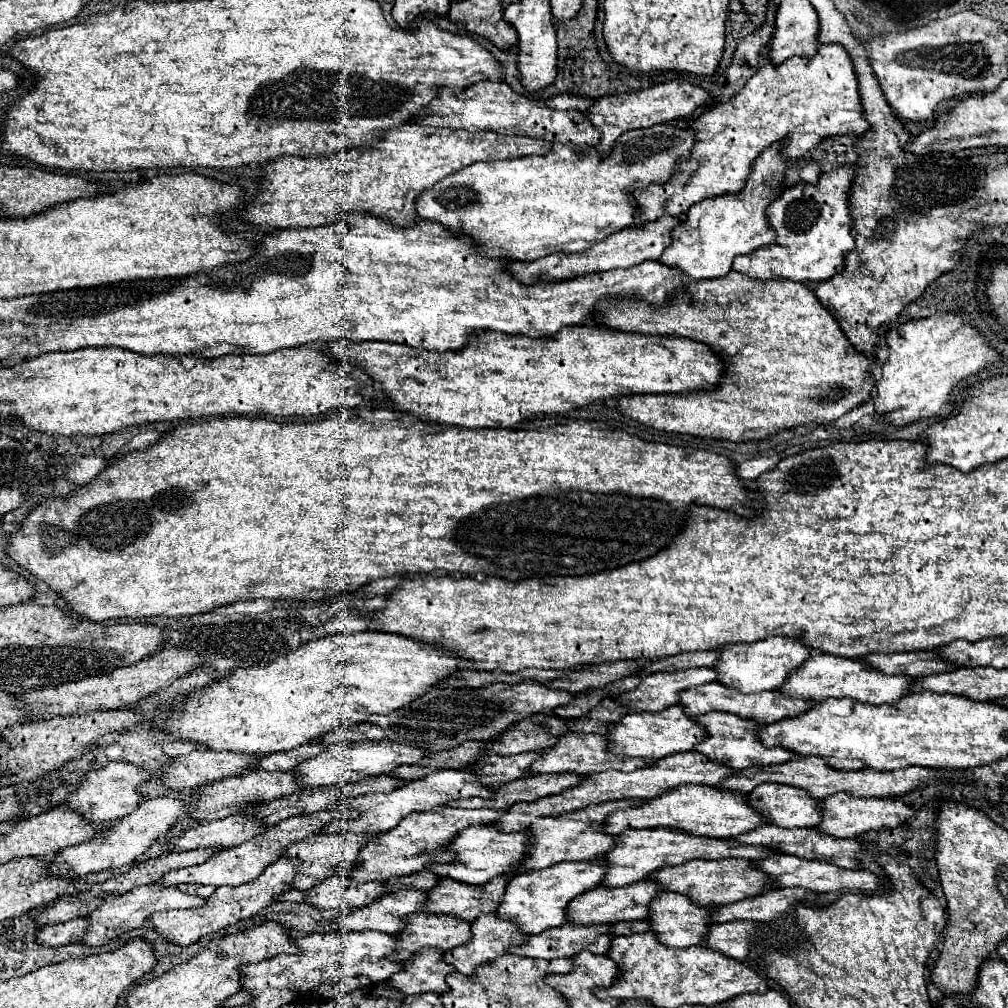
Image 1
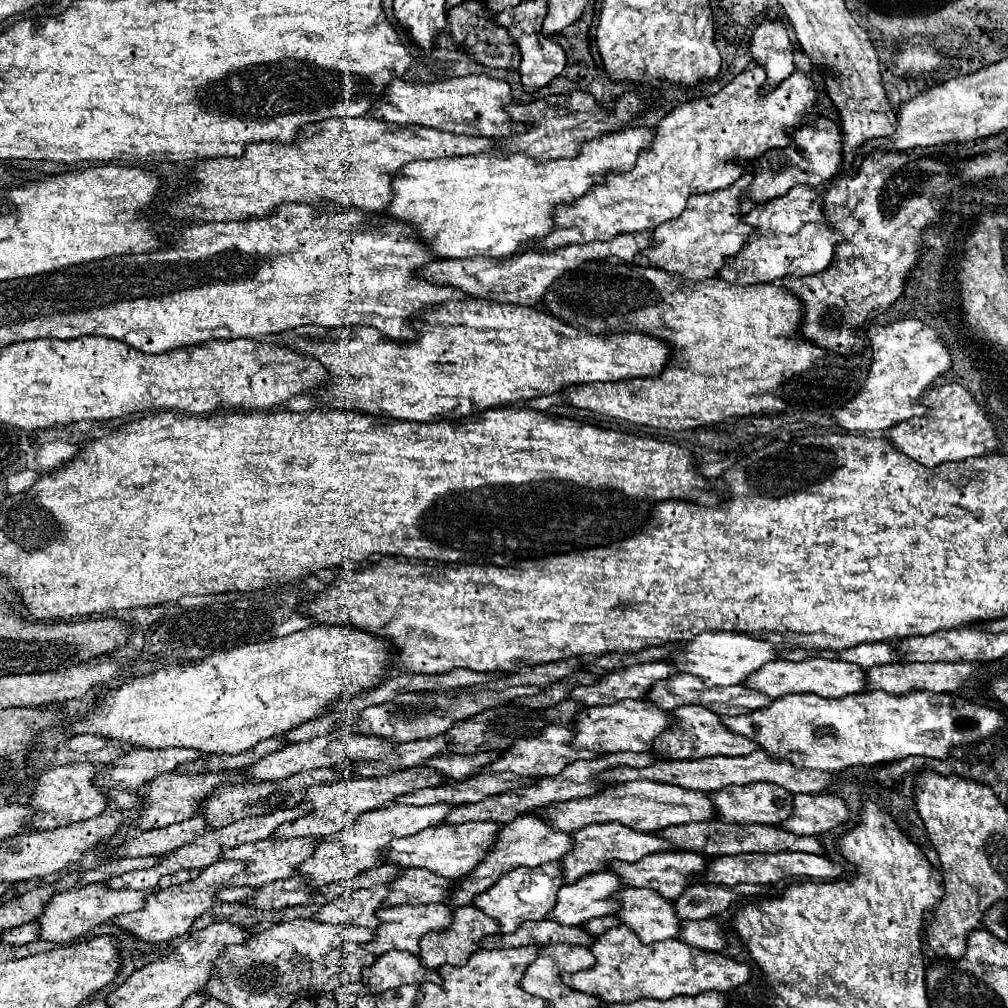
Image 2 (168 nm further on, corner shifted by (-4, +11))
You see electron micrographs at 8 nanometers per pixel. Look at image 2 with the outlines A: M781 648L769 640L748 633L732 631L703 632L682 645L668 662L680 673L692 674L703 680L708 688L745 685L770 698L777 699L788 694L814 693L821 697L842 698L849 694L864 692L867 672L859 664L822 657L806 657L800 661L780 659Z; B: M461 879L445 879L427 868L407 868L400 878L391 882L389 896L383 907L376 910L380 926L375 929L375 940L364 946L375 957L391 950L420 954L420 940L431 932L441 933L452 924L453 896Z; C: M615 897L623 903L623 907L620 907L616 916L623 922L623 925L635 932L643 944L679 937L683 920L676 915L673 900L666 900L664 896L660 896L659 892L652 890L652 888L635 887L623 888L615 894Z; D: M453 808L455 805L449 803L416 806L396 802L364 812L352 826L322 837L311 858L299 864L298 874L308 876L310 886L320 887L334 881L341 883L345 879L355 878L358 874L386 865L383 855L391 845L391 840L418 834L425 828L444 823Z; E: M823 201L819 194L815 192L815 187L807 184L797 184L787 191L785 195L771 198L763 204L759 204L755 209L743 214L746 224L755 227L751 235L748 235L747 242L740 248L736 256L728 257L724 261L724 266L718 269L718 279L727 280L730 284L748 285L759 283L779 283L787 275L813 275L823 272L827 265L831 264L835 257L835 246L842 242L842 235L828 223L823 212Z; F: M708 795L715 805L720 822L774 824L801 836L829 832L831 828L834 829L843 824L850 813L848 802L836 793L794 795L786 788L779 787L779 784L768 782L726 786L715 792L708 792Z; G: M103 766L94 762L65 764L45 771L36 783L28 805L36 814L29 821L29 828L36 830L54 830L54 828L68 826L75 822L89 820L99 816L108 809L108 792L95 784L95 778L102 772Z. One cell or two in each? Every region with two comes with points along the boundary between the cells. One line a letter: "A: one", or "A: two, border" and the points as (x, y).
A: two, border (780, 659), (770, 660), (763, 664), (747, 678), (744, 682), (745, 684)
B: two, border (383, 907), (400, 903), (408, 903), (410, 905), (444, 903), (452, 907)
C: one
D: one
E: one
F: two, border (794, 795), (792, 797), (793, 809), (791, 815), (777, 824)
G: one

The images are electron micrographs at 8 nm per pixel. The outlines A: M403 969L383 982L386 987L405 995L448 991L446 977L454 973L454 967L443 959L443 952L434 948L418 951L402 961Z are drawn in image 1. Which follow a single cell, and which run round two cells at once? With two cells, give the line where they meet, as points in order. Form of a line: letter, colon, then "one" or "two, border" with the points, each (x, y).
A: one

